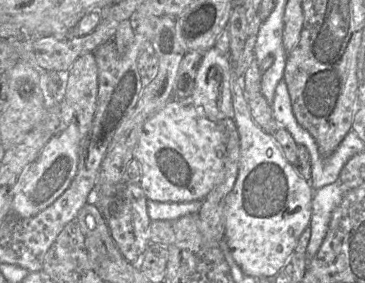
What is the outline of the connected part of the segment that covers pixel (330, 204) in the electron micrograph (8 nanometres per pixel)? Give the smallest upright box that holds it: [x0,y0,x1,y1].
[305,183,349,261]

